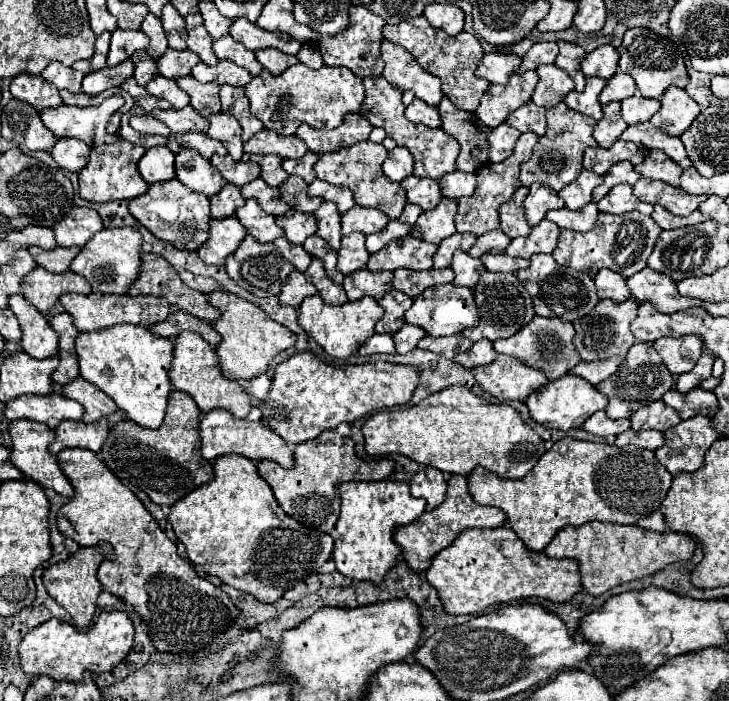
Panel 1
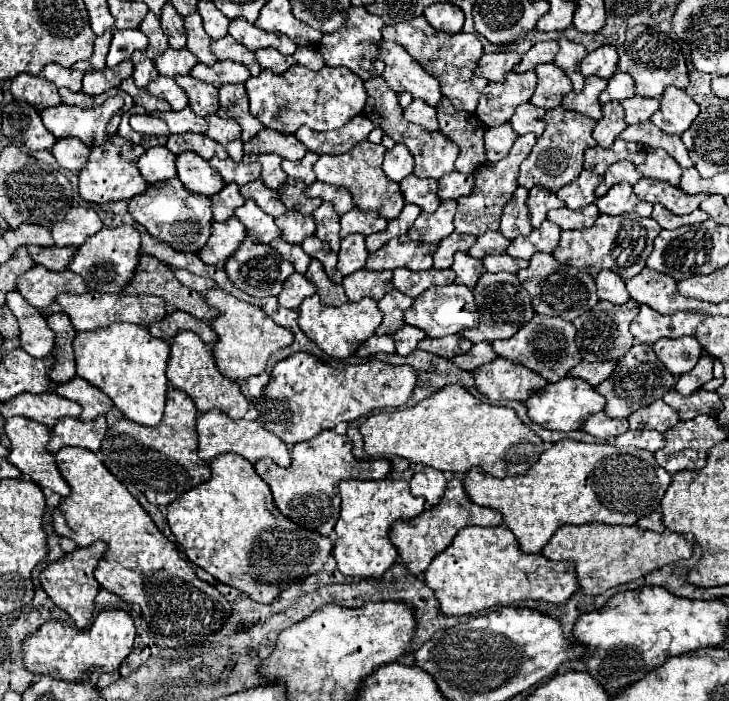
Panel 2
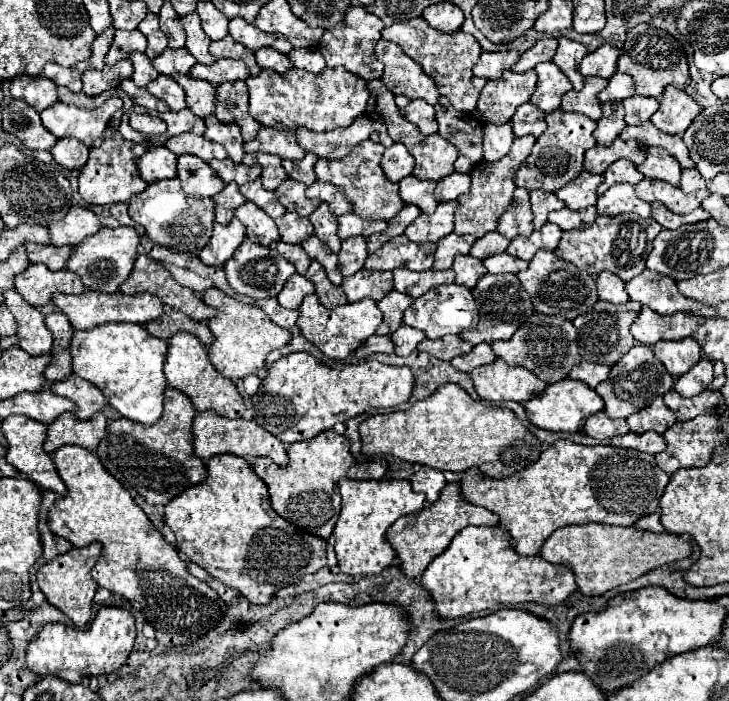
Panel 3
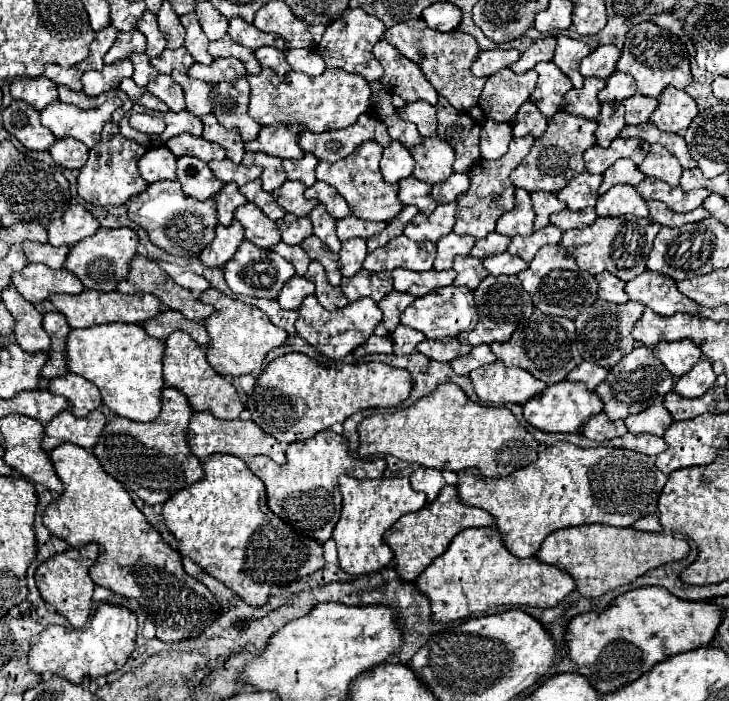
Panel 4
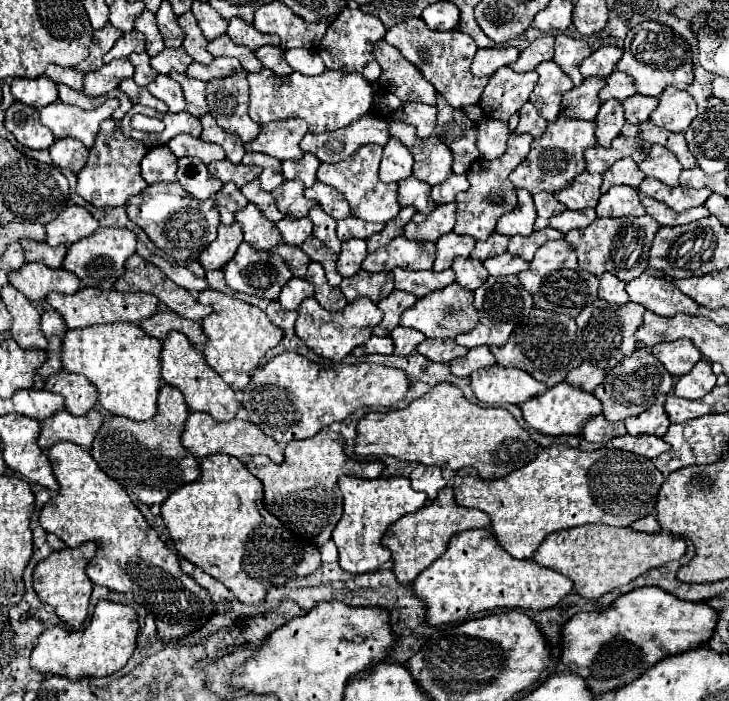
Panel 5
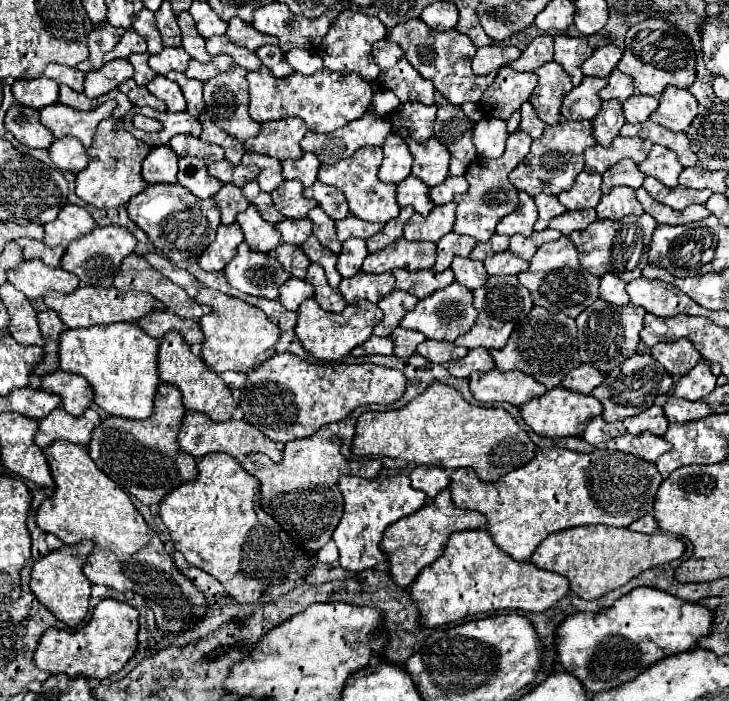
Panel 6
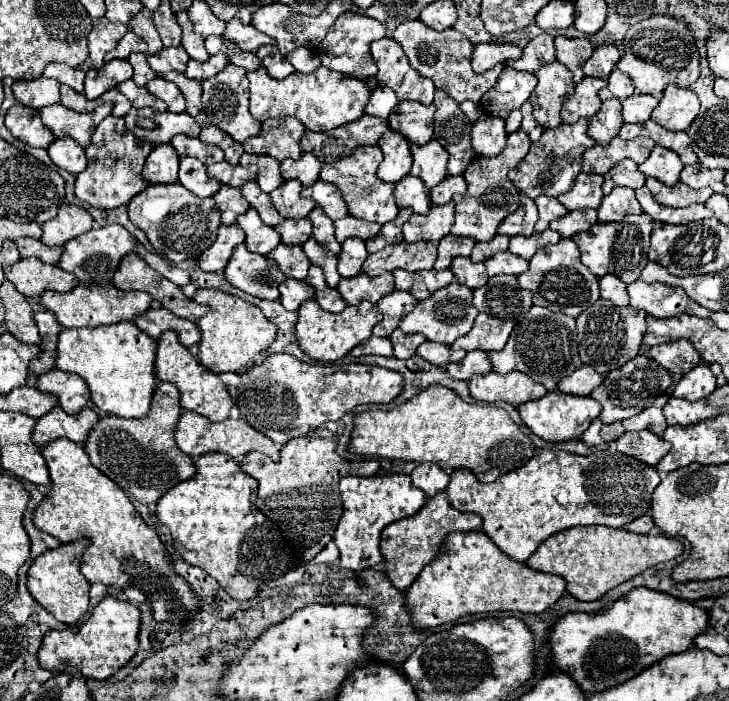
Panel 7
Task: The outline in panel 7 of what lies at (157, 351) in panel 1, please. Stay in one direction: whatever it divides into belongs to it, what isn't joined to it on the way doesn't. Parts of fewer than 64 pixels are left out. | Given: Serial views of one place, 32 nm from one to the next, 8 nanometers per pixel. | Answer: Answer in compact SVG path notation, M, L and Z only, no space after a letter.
M118 322L102 328L66 330L58 334L56 368L80 376L96 408L122 418L142 418L150 408L156 388L154 376L154 344L134 322Z

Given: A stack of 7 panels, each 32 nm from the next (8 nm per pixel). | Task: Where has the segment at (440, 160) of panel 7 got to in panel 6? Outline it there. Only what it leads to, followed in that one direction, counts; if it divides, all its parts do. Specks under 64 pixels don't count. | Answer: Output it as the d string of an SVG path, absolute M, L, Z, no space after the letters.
M394 128L394 132L398 132L412 156L414 156L414 166L412 166L412 176L420 178L426 186L438 186L442 180L448 178L448 164L450 164L450 154L448 148L442 146L436 138L430 138L426 144L418 144L416 140L410 140L410 134L402 128Z

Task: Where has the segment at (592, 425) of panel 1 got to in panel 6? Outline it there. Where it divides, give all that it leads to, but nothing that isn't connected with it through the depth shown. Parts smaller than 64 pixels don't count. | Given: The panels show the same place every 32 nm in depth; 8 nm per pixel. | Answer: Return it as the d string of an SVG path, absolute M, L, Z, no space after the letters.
M600 416L590 420L588 428L584 430L582 438L588 442L588 444L602 444L602 442L608 442L608 440L614 440L618 436L622 436L626 432L624 424L622 422L614 422L614 424L608 424L604 422Z

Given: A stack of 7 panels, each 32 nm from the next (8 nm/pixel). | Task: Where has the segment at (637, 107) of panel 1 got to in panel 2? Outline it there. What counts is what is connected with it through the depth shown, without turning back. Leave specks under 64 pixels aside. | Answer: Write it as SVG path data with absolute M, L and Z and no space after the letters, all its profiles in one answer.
M632 96L622 102L626 112L626 124L638 124L650 120L654 112L658 112L660 102L656 98L644 98L644 96Z

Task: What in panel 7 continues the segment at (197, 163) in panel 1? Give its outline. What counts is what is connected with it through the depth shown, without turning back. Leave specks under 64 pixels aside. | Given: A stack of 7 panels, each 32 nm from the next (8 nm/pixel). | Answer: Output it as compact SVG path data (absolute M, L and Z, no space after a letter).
M194 158L180 160L180 178L178 178L178 182L184 188L188 188L190 192L194 192L196 196L202 196L202 198L214 196L222 186L218 180L210 178L206 174L206 166L200 160L194 160Z

